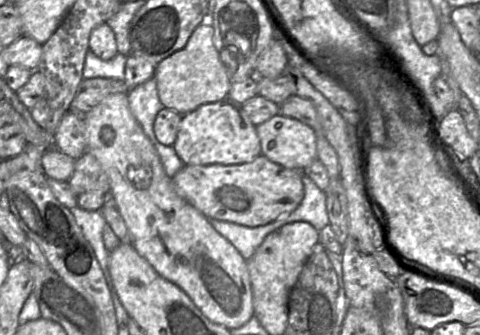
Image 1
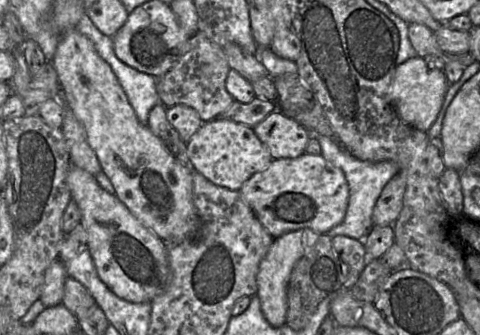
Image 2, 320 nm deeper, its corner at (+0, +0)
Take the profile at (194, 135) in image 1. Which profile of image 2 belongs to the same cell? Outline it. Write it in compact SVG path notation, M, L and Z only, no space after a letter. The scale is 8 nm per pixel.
M223 117L204 122L186 144L189 165L215 185L230 190L240 190L246 180L273 160L252 127Z

